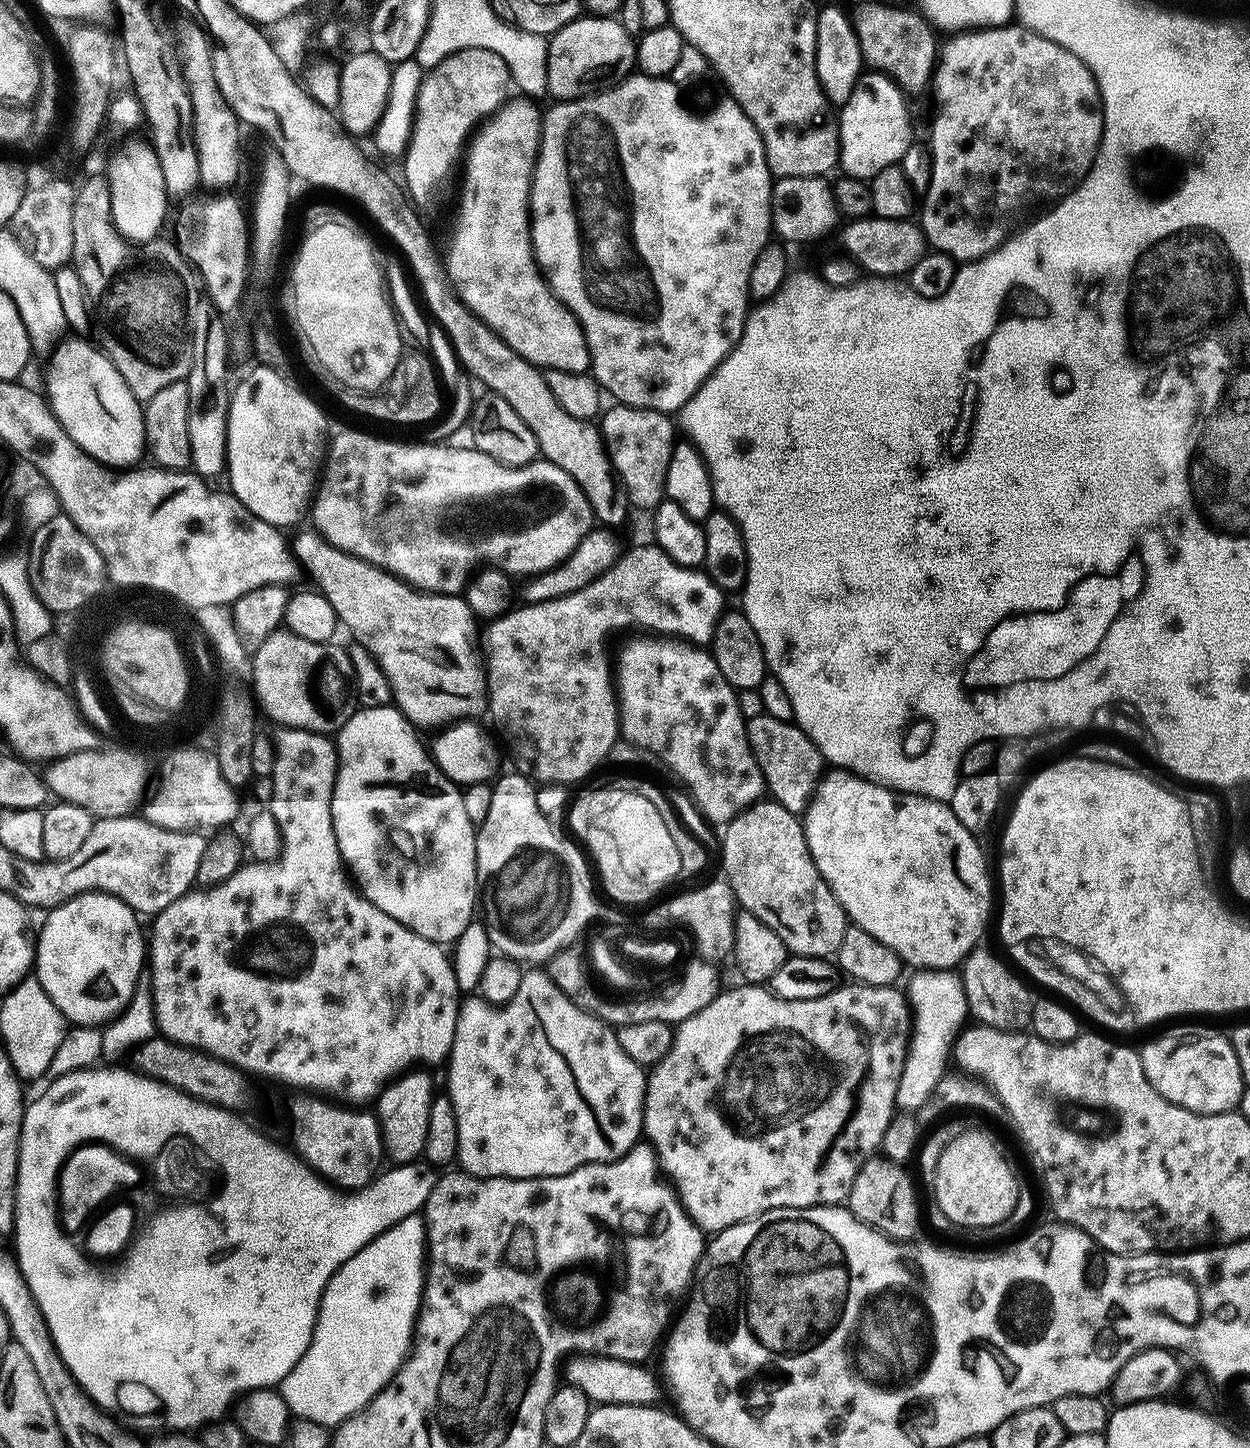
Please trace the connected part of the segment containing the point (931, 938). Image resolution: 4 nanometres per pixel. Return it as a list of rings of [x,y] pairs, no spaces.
[[[843,770],[825,771],[816,793],[812,795],[812,801],[808,809],[802,813],[802,823],[806,842],[822,878],[830,886],[830,890],[838,898],[838,902],[844,907],[849,921],[855,927],[866,930],[866,934],[874,934],[882,946],[890,946],[894,954],[900,956],[905,965],[913,964],[916,970],[952,970],[963,961],[964,957],[981,943],[984,936],[984,927],[988,924],[988,915],[994,912],[994,880],[988,877],[988,864],[984,861],[984,852],[980,849],[977,837],[952,812],[951,807],[943,800],[931,800],[925,796],[915,796],[909,792],[893,792],[890,788],[883,788],[881,784],[875,784],[869,780],[863,780],[855,772]]]

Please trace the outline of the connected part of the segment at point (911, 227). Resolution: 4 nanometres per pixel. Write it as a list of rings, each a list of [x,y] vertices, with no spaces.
[[[871,215],[863,220],[849,220],[843,225],[844,233],[840,240],[849,257],[860,265],[865,273],[872,276],[883,276],[885,278],[900,278],[911,272],[914,265],[926,255],[926,241],[923,232],[920,231],[919,223],[907,220],[887,220],[881,216]]]

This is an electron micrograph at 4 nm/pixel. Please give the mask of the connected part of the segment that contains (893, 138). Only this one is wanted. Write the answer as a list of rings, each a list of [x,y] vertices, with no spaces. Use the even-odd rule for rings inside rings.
[[[868,70],[854,86],[854,94],[839,109],[840,163],[843,175],[871,181],[891,164],[899,164],[906,150],[914,143],[912,116],[904,101],[905,89],[892,77],[877,70]]]

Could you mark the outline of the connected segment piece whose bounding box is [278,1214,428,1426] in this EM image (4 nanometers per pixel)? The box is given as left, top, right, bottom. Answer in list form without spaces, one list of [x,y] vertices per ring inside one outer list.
[[[417,1214],[410,1218],[402,1218],[402,1222],[390,1226],[382,1234],[375,1236],[366,1246],[362,1246],[362,1250],[358,1250],[358,1254],[354,1254],[354,1258],[350,1258],[346,1261],[330,1278],[330,1282],[326,1286],[326,1290],[320,1299],[320,1309],[316,1315],[316,1325],[312,1331],[310,1346],[306,1350],[306,1354],[302,1354],[302,1358],[294,1366],[294,1370],[290,1370],[290,1374],[286,1374],[286,1378],[280,1381],[278,1385],[280,1397],[286,1402],[288,1411],[293,1417],[309,1420],[310,1422],[318,1422],[319,1424],[327,1424],[329,1426],[339,1426],[343,1424],[344,1421],[356,1415],[357,1412],[362,1411],[363,1408],[394,1379],[396,1372],[404,1365],[405,1360],[408,1358],[414,1339],[416,1322],[422,1307],[424,1282],[426,1279],[427,1238],[428,1228],[424,1224],[423,1215]]]

